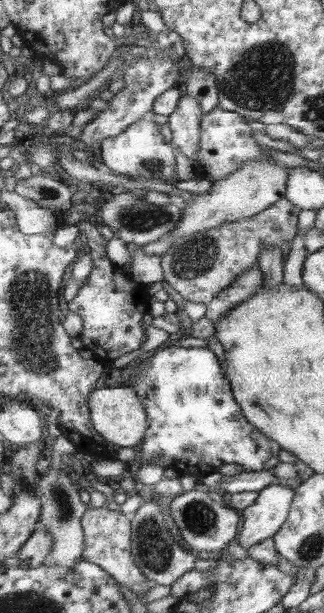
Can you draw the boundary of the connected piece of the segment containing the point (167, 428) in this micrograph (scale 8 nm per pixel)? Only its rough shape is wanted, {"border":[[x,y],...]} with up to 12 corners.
{"border":[[171,343],[129,386],[143,462],[198,480],[272,470],[213,350]]}

